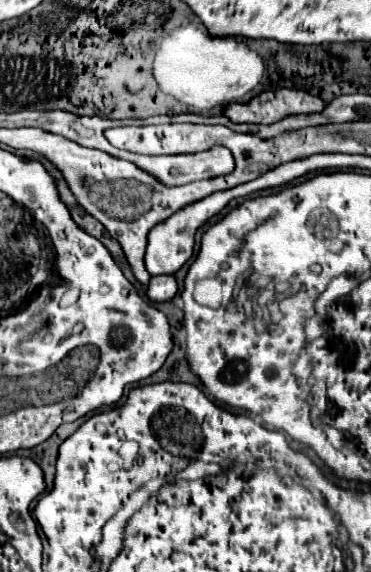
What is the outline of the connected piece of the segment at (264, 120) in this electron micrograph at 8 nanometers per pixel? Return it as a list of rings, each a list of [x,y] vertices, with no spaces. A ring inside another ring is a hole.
[[[268,90],[252,98],[248,104],[232,104],[224,110],[232,122],[238,124],[274,124],[286,116],[320,114],[326,102],[304,90]]]

